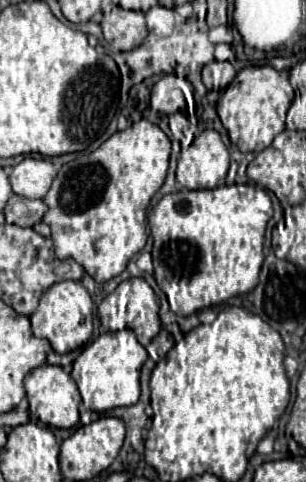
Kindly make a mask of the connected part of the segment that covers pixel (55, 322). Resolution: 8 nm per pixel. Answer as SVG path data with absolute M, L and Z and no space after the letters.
M59 281L45 291L35 313L29 317L33 335L43 337L51 343L55 353L69 353L85 345L93 335L93 301L81 281Z

